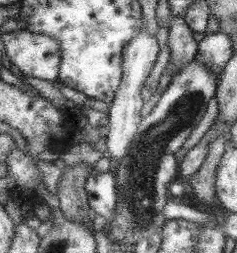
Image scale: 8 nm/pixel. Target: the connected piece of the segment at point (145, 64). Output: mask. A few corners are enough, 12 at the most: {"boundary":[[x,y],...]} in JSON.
{"boundary":[[145,27],[125,50],[124,82],[109,111],[115,166],[144,120],[143,89],[161,53]]}

